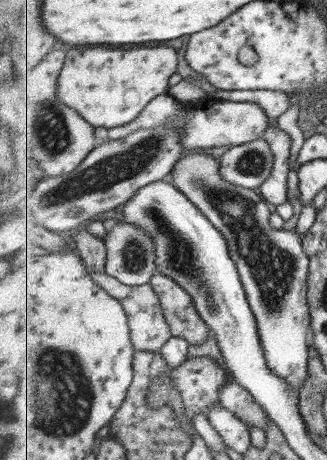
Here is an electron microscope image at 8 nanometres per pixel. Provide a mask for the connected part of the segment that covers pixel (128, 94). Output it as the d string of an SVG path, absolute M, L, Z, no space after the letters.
M76 47L67 51L67 58L58 78L59 98L80 112L94 127L113 127L130 123L158 95L169 90L171 77L178 71L178 53L174 47L144 47L144 49L112 49L112 47Z

